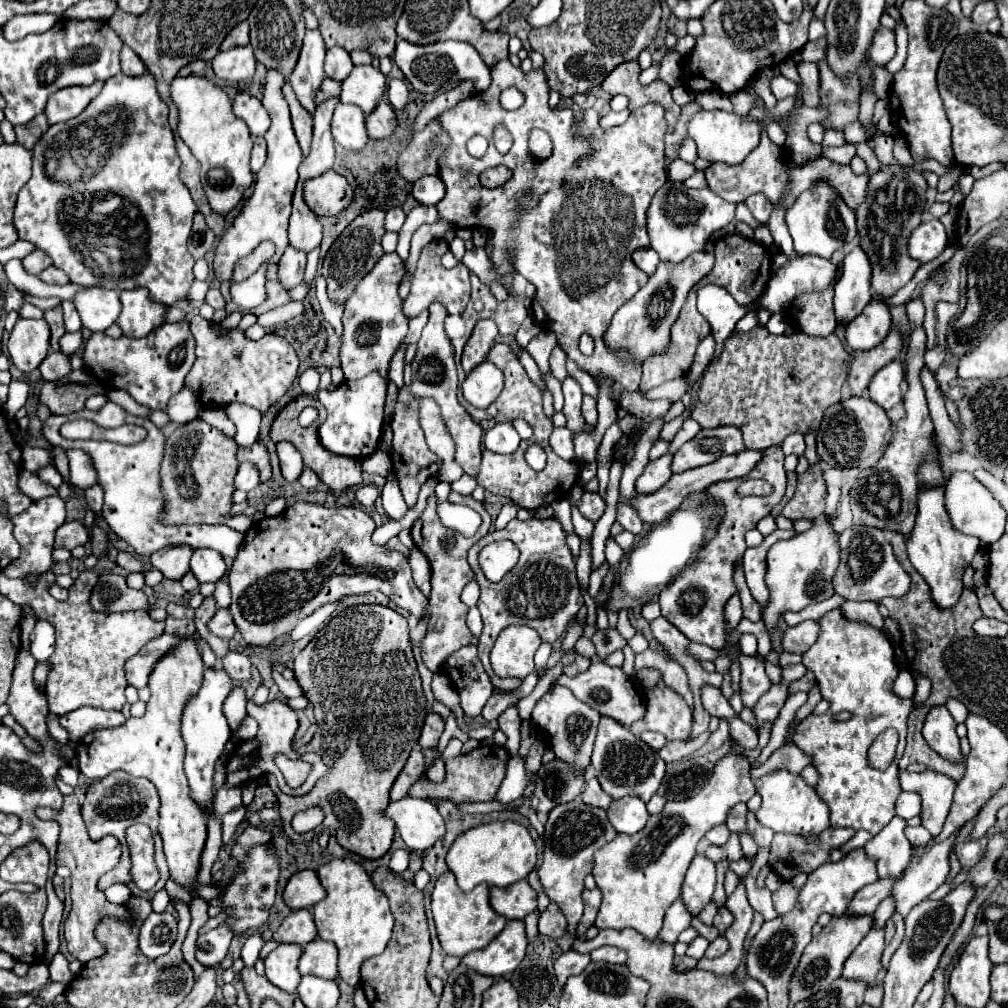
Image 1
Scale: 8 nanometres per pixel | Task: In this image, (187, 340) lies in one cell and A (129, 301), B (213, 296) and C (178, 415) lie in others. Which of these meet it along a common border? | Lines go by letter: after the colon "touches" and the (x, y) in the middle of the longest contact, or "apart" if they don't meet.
A: touches (144, 335)
B: apart
C: touches (173, 396)

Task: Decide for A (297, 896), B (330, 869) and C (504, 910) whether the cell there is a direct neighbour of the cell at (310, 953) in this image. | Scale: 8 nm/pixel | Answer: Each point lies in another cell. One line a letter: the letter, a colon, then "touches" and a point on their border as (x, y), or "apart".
A: apart
B: touches (337, 951)
C: apart

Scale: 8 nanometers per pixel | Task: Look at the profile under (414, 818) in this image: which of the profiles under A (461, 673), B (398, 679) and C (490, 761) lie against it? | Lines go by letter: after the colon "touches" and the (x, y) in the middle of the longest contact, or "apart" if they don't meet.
A: apart
B: touches (386, 817)
C: touches (419, 797)

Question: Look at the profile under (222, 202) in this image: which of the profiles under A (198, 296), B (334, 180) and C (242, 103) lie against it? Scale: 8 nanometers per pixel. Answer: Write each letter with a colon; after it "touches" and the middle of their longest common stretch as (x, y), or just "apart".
A: apart
B: apart
C: touches (241, 119)

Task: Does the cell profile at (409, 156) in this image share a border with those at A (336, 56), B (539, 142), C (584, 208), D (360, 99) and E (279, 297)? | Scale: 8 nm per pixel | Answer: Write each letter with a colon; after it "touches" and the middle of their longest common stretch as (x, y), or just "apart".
A: apart
B: apart
C: touches (446, 147)
D: apart
E: apart

